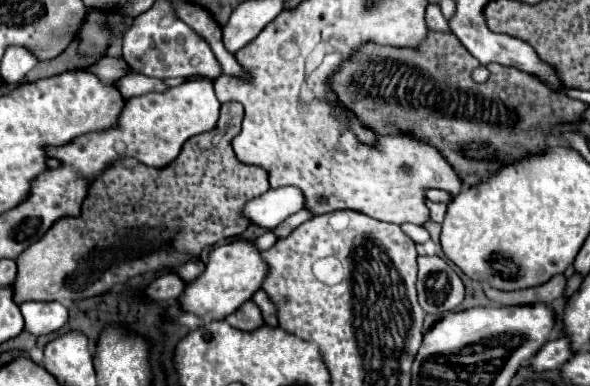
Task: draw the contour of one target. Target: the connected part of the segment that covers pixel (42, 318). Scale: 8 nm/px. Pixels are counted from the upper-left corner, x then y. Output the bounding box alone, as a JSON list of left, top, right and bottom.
[21,302,67,336]

